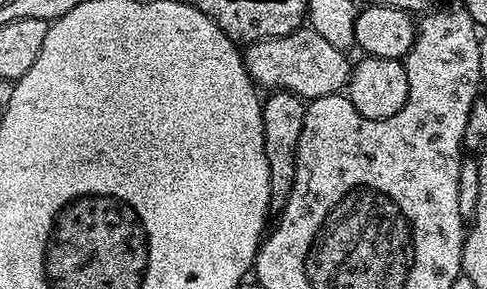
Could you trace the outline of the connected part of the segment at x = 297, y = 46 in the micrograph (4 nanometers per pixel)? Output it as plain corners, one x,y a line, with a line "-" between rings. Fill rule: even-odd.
303,26
297,28
287,36
277,36
267,40
256,40
252,44
245,45
244,59
248,74
254,79
255,85
266,90
281,90
291,92
309,102
321,96
332,96
341,93
349,85
352,71
351,61
346,61
347,53
343,49
330,45
328,38
316,34
313,28

